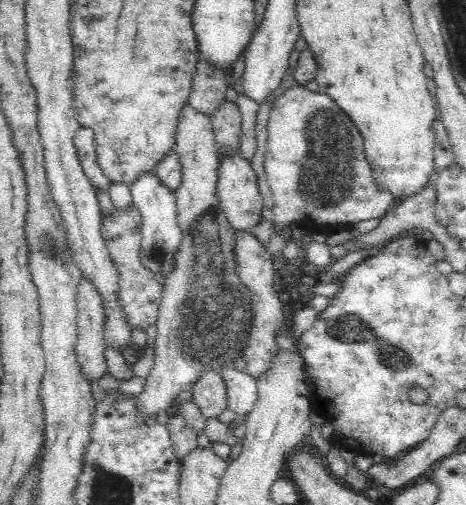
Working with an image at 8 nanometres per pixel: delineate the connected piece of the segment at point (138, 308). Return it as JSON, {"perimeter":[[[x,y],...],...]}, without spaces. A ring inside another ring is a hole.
{"perimeter":[[[133,204],[124,210],[115,207],[109,214],[101,212],[101,239],[103,239],[113,265],[117,267],[117,307],[124,314],[129,334],[133,330],[145,330],[156,322],[157,308],[161,300],[162,285],[149,269],[142,265],[140,250],[142,247],[142,217]]]}

